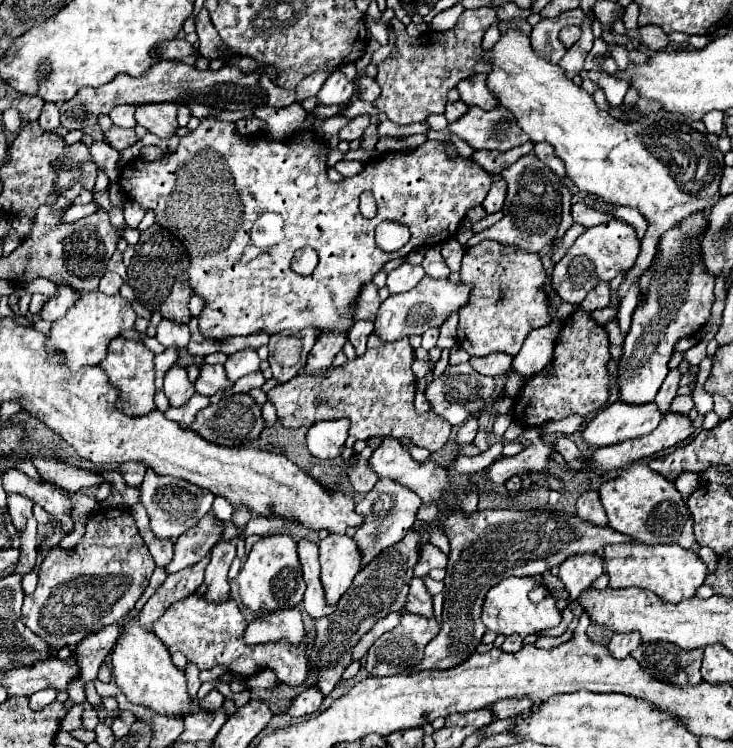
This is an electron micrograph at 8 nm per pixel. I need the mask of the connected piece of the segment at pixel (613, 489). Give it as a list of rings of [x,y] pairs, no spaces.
[[[645,463],[627,465],[615,479],[605,481],[599,487],[599,497],[605,507],[609,525],[625,535],[631,535],[635,541],[645,545],[675,543],[683,531],[689,509],[675,489],[673,483],[667,483],[663,475],[655,475]]]

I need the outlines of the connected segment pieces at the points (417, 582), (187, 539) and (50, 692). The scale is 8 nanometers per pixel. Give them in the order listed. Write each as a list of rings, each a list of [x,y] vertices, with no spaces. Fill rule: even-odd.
[[[413,577],[409,583],[409,595],[407,595],[405,609],[417,615],[423,615],[423,617],[433,617],[433,597],[425,589],[423,581],[417,577]]]
[[[209,511],[195,527],[179,535],[179,539],[175,541],[175,557],[165,567],[167,573],[177,573],[185,567],[199,563],[211,551],[211,543],[219,543],[221,535],[223,523],[215,517],[213,511]]]
[[[41,689],[41,691],[37,691],[37,693],[33,693],[31,697],[29,697],[29,701],[31,701],[31,709],[43,709],[43,707],[47,707],[51,701],[55,701],[55,697],[57,697],[57,691],[55,689]]]

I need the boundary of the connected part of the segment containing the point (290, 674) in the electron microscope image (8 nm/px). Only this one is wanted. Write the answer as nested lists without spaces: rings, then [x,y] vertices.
[[[197,593],[167,607],[165,613],[153,623],[155,635],[169,647],[169,651],[181,651],[199,669],[213,669],[215,665],[223,665],[235,677],[245,679],[263,669],[273,669],[277,677],[287,685],[301,685],[307,679],[307,637],[299,645],[293,645],[287,639],[279,639],[267,645],[247,645],[243,641],[245,629],[247,619],[243,617],[239,605],[233,599],[217,603]]]

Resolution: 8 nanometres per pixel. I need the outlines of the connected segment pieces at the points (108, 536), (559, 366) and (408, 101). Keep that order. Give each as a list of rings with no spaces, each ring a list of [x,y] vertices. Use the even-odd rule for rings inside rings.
[[[127,509],[97,511],[87,523],[87,533],[75,553],[53,547],[41,563],[39,583],[33,595],[23,601],[23,623],[37,631],[49,645],[61,649],[97,633],[105,625],[119,623],[149,585],[155,569],[149,547],[139,535]]]
[[[597,283],[587,293],[585,301],[579,303],[575,311],[565,319],[555,339],[555,351],[551,361],[553,371],[543,369],[541,373],[531,375],[523,383],[513,405],[515,423],[519,423],[521,427],[541,427],[547,421],[559,421],[573,413],[587,417],[605,407],[609,399],[607,363],[611,355],[609,355],[607,331],[593,319],[593,311],[607,307],[609,301],[611,301],[609,283]]]
[[[481,7],[467,9],[461,13],[457,25],[443,33],[427,31],[421,37],[411,37],[405,31],[405,25],[399,19],[391,19],[397,41],[397,53],[389,53],[389,57],[377,65],[379,73],[375,81],[381,85],[381,97],[373,101],[373,107],[383,111],[389,121],[397,125],[423,123],[429,115],[443,113],[447,103],[447,91],[457,87],[461,79],[467,79],[475,73],[485,73],[489,63],[483,63],[483,47],[481,39],[487,27],[497,19],[497,7]],[[477,41],[477,47],[473,45]]]

